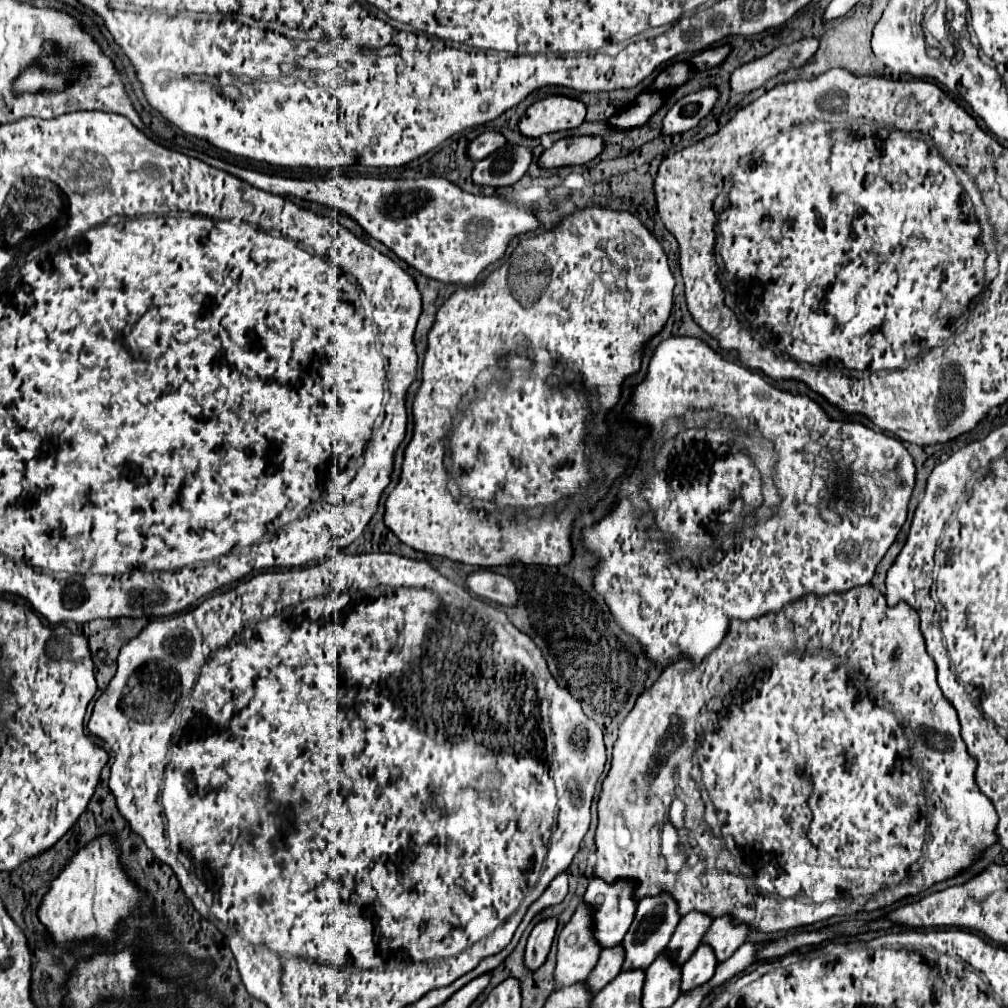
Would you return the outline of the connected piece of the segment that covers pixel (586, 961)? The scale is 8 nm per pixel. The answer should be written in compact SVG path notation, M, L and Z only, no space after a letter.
M582 901L558 937L556 987L584 981L596 967L602 947L594 941L594 909Z

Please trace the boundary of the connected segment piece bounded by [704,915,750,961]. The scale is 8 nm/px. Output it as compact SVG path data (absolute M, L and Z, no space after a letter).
M724 915L714 919L712 927L704 935L704 943L712 943L710 947L716 951L718 961L724 961L746 941L748 933L748 927L742 927L740 923L734 923L734 919Z

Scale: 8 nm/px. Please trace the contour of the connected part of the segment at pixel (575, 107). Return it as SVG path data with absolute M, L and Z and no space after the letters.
M550 95L528 107L520 119L520 131L526 137L542 137L544 133L580 127L584 117L586 107L582 101L564 95Z

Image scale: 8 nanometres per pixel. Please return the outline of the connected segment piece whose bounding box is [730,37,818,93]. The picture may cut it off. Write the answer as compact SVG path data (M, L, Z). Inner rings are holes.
M804 37L790 45L782 45L772 53L758 57L742 67L738 67L730 77L730 87L736 93L752 93L764 87L764 83L778 73L806 65L806 61L818 51L818 39Z

